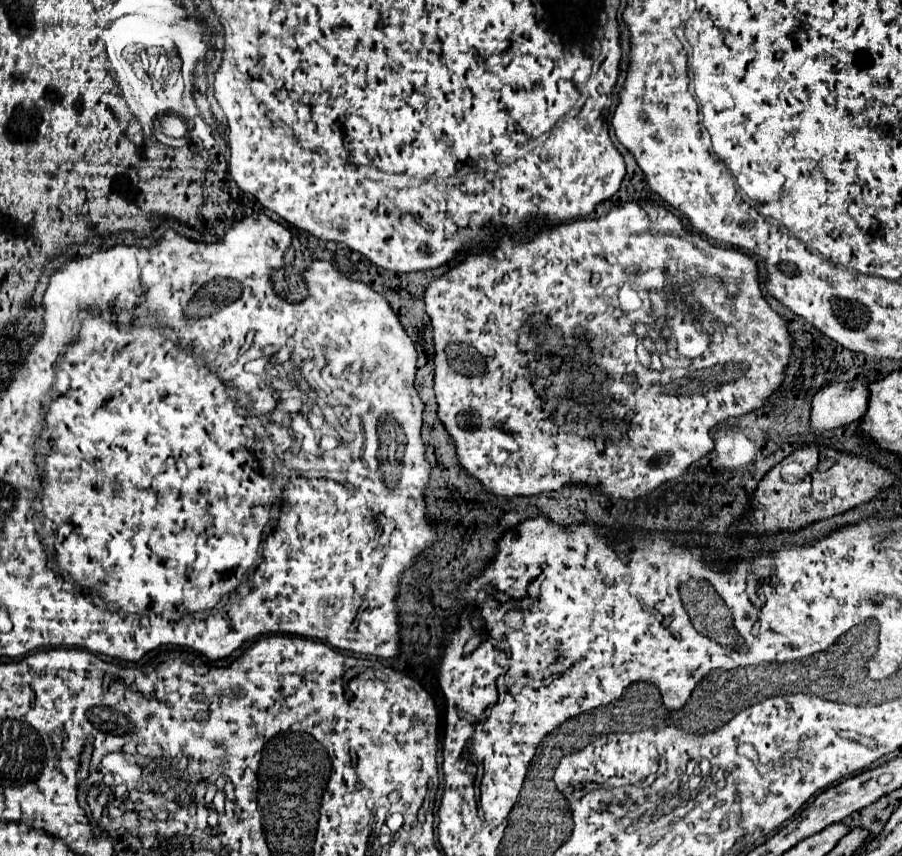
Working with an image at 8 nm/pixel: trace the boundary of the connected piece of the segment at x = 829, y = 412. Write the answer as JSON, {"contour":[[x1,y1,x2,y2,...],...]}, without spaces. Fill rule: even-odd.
{"contour":[[832,383,820,389,812,401,810,431,826,433,858,421,866,413,868,391,862,383]]}

